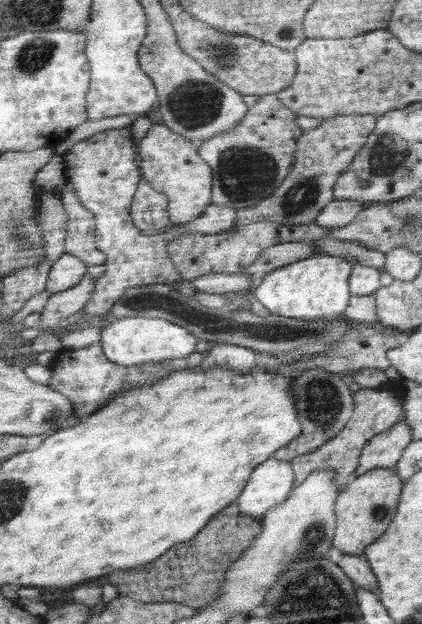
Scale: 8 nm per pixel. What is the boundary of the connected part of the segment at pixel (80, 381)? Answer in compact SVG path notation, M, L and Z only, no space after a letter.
M101 340L91 343L89 346L75 349L64 348L57 352L55 365L51 368L51 380L47 386L67 395L74 404L74 418L81 421L87 414L96 412L106 402L112 400L120 390L130 386L142 386L142 384L155 384L158 380L169 377L171 373L198 368L203 361L205 353L196 352L183 358L169 358L167 361L152 361L141 365L125 367L109 361L104 354Z

